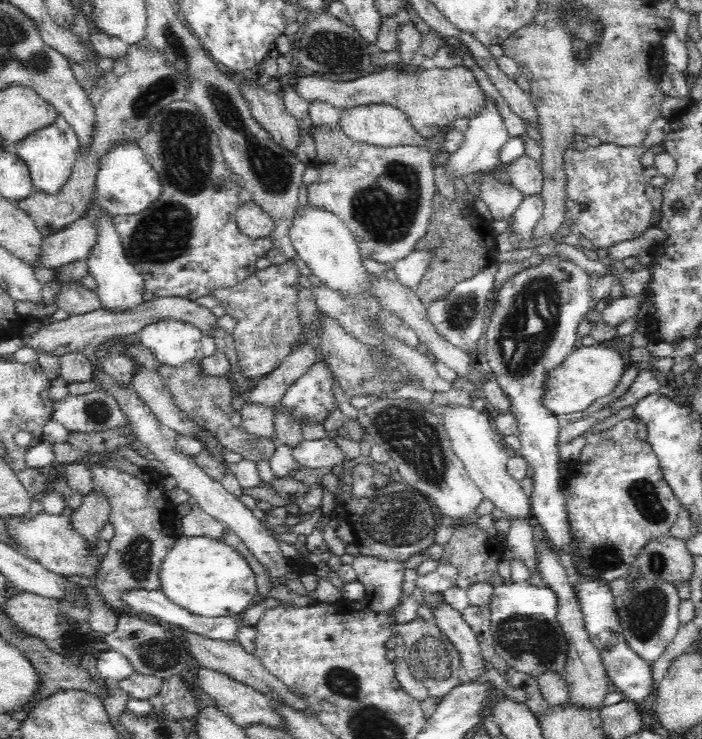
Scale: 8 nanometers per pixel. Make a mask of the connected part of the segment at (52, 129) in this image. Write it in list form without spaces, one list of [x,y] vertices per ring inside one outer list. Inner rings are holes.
[[[59,113],[56,120],[45,128],[32,132],[24,140],[16,143],[16,154],[29,168],[33,180],[33,190],[36,192],[54,193],[70,176],[71,164],[80,151],[80,141],[73,126]]]

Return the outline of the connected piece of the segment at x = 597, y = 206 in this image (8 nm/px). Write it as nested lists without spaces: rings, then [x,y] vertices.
[[[659,117],[652,122],[642,146],[620,148],[601,142],[595,147],[576,150],[574,142],[570,142],[563,150],[567,213],[578,227],[578,232],[595,246],[610,248],[642,234],[652,226],[654,207],[646,197],[649,181],[642,173],[645,167],[640,163],[640,158],[648,148],[660,144],[670,128],[668,118]]]

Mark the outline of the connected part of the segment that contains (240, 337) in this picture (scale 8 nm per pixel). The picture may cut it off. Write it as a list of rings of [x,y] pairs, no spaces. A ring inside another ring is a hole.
[[[288,260],[279,266],[257,269],[237,285],[210,292],[236,320],[231,335],[237,354],[236,364],[246,380],[270,374],[292,352],[292,344],[300,339],[304,330],[298,310],[298,290],[302,288],[298,280],[300,275],[298,266]]]

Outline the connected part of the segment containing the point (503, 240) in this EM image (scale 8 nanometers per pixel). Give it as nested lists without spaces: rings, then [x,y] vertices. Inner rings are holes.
[[[541,194],[523,198],[517,209],[512,213],[510,228],[495,236],[497,252],[514,251],[524,244],[528,244],[534,234],[534,228],[543,213]]]

